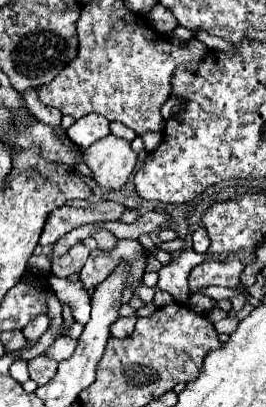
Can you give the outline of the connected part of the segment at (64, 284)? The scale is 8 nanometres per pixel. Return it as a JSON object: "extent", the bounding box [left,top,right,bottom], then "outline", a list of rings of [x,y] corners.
{"extent":[49,275,91,323],"outline":[[[49,275],[51,279],[51,289],[59,297],[59,301],[67,307],[71,307],[75,321],[77,323],[87,323],[89,313],[91,313],[91,299],[89,293],[85,291],[81,281],[69,281],[69,279],[59,279],[55,275]]]}

